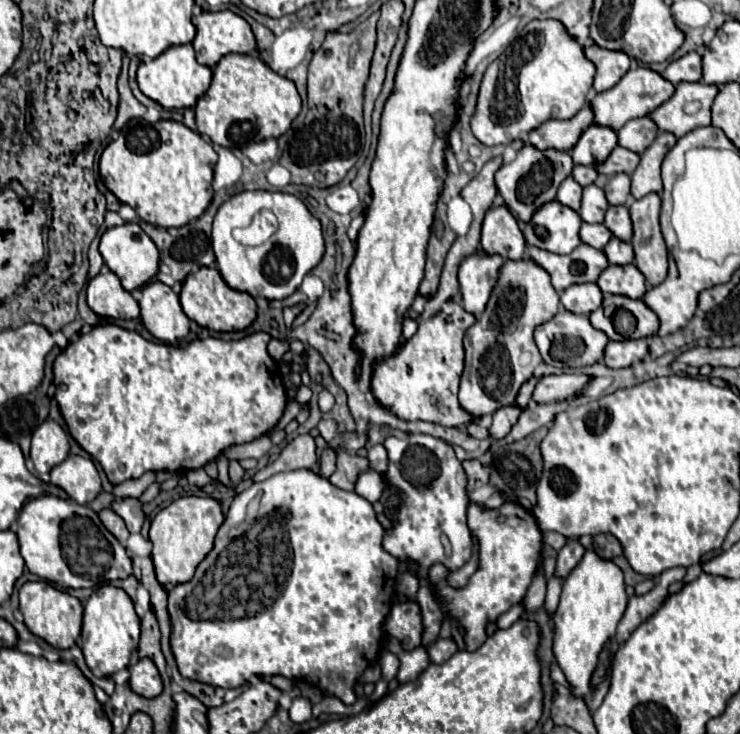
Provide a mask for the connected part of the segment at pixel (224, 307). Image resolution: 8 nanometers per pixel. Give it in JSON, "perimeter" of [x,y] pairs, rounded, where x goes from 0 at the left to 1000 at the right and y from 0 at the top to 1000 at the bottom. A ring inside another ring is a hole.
{"perimeter":[[[272,364],[266,372],[253,375],[245,394],[245,418],[255,435],[285,451],[328,451],[347,432],[345,407],[336,399],[312,394],[299,372],[288,364]]]}

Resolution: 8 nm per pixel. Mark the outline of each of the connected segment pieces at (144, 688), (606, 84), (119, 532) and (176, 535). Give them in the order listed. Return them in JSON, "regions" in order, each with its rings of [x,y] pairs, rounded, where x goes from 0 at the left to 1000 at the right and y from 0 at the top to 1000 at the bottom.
{"regions":[[[[188,898],[174,909],[174,936],[191,950],[212,950],[220,939],[215,914],[204,898]]],[[[807,59],[791,64],[791,78],[804,86],[807,102],[804,102],[804,124],[826,121],[847,97],[853,89],[853,78],[845,75],[845,69],[823,69],[815,64],[807,64]]],[[[139,693],[139,696],[134,699],[134,704],[136,704],[139,715],[169,743],[169,737],[172,737],[172,732],[174,732],[174,723],[172,723],[172,718],[169,718],[169,710],[166,710],[158,699],[153,699],[150,693]]],[[[245,677],[215,696],[204,710],[201,734],[207,740],[204,762],[218,797],[242,797],[261,786],[272,762],[288,748],[293,721],[301,713],[301,699],[288,677]]]]}

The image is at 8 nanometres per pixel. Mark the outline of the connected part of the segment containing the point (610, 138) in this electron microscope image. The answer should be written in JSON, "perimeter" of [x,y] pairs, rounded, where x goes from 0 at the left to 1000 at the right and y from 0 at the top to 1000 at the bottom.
{"perimeter":[[[801,168],[785,181],[785,189],[777,195],[772,206],[772,214],[782,225],[804,228],[807,222],[818,219],[818,214],[828,206],[831,198],[834,198],[831,178],[826,173],[807,173],[807,168]]]}

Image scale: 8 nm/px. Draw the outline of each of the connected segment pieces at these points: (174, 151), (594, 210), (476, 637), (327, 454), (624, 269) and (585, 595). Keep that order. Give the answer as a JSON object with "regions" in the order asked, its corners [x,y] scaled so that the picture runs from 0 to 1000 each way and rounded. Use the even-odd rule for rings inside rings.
{"regions":[[[[174,165],[139,206],[134,236],[164,277],[177,279],[188,296],[212,309],[247,309],[266,298],[288,268],[291,203],[266,181],[239,165]]],[[[796,252],[788,257],[788,277],[782,293],[791,304],[815,304],[820,282],[823,277],[818,271],[815,257],[809,257],[807,252]]],[[[636,683],[631,693],[631,710],[634,721],[647,732],[650,743],[650,770],[645,781],[634,789],[631,800],[620,805],[609,802],[601,794],[604,775],[599,770],[585,770],[580,775],[580,789],[588,802],[601,813],[599,832],[607,830],[612,841],[620,841],[623,854],[628,854],[631,884],[642,887],[658,871],[658,849],[669,846],[691,824],[707,819],[726,775],[731,751],[731,723],[726,718],[726,710],[720,707],[720,699],[699,685],[680,685],[674,693],[653,693],[650,688]],[[677,702],[682,704],[682,710],[672,710],[672,704]]],[[[445,609],[442,614],[436,614],[434,617],[434,639],[431,639],[431,647],[445,650],[453,642],[453,628],[455,628],[455,612]]],[[[823,361],[807,380],[815,399],[845,402],[853,407],[866,407],[874,396],[872,377],[858,361]]],[[[793,748],[785,767],[780,767],[780,772],[766,783],[755,827],[750,832],[747,887],[755,909],[774,933],[774,947],[791,950],[796,944],[796,925],[807,906],[807,892],[815,879],[831,865],[845,827],[847,808],[842,778],[828,764],[809,759],[801,748]]]]}

